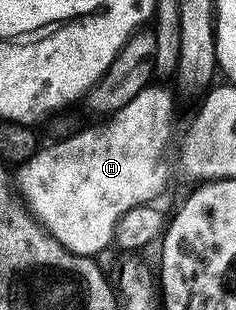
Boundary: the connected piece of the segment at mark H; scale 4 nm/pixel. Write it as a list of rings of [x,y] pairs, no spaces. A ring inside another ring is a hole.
[[[151,82],[147,84],[144,90],[140,90],[140,94],[136,94],[136,98],[132,98],[132,102],[128,102],[128,106],[124,106],[120,111],[113,113],[105,122],[94,122],[91,128],[86,128],[83,132],[78,132],[75,136],[70,136],[67,140],[62,140],[59,144],[50,144],[39,147],[39,150],[31,160],[27,160],[21,165],[16,172],[16,188],[26,207],[34,213],[39,224],[45,231],[62,243],[70,252],[76,253],[78,256],[97,257],[98,252],[102,252],[106,247],[114,244],[114,231],[117,223],[120,222],[121,216],[128,210],[132,210],[138,205],[149,205],[151,202],[157,201],[157,196],[166,188],[166,179],[170,176],[170,164],[166,161],[166,151],[170,148],[170,135],[174,132],[174,96],[159,82]]]

